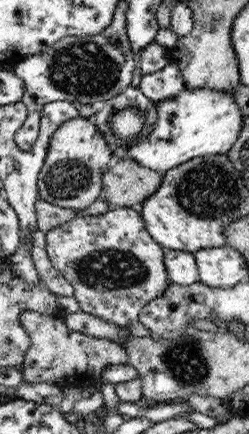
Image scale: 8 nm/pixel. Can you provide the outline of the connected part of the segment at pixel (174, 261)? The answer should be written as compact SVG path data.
M165 250L164 264L171 282L182 286L199 282L194 254L181 250Z

